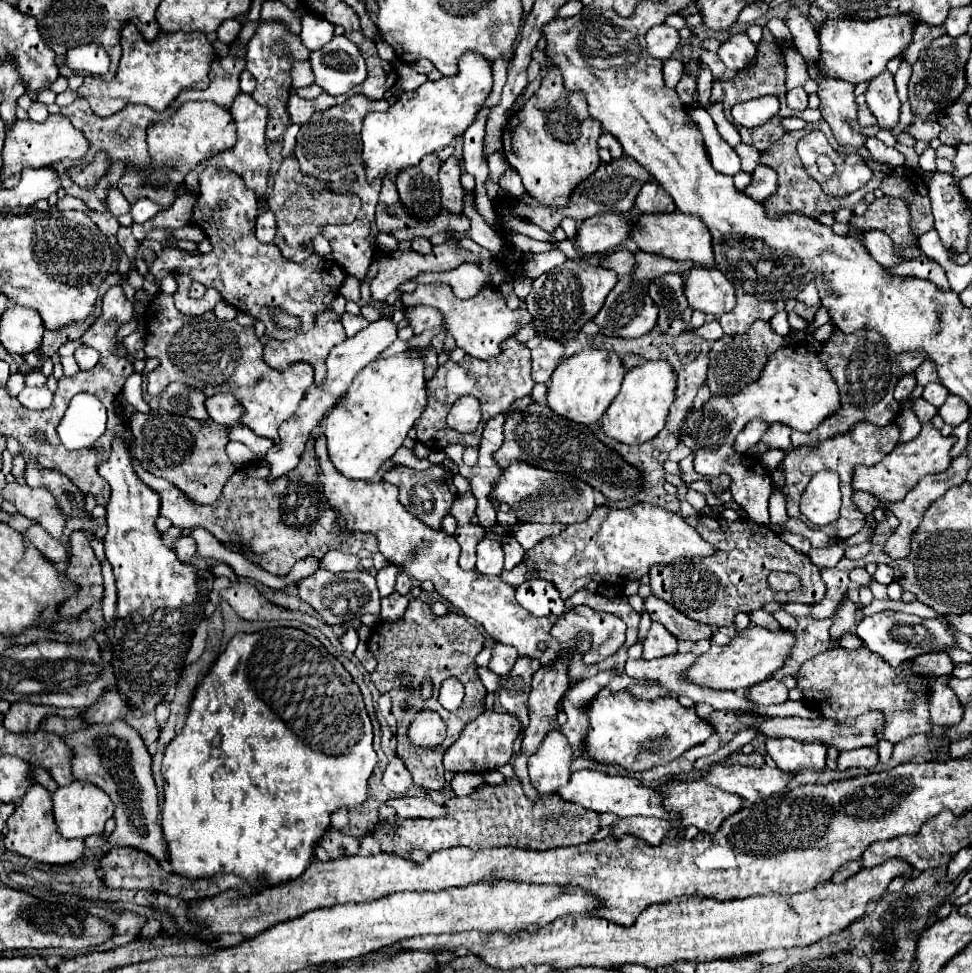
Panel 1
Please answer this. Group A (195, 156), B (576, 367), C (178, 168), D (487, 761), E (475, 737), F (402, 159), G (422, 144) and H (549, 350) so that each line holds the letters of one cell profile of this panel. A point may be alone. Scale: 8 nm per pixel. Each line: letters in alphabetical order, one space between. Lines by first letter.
A C
B
D E
F G
H

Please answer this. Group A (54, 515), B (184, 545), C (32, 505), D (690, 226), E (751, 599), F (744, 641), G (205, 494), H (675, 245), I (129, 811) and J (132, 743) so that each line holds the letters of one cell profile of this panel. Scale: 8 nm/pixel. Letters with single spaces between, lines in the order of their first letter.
A C
B
D H
E
F
G
I J

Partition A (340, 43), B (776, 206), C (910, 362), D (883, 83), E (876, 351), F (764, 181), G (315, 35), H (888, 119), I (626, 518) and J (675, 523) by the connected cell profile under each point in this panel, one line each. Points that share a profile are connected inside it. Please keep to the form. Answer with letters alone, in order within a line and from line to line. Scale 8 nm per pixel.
A
B
C E
D H
F
G
I J

